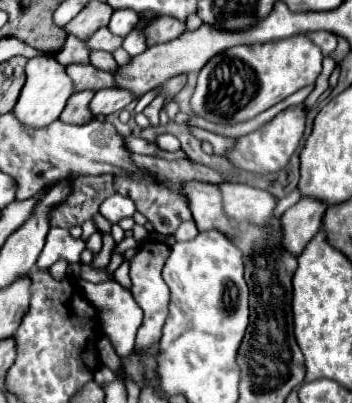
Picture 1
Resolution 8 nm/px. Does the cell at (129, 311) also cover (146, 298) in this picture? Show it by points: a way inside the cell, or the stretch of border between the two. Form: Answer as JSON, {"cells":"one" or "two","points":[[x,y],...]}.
{"cells":"two","points":[[130,289],[136,303],[139,304],[144,312],[141,327],[136,335],[135,349]]}

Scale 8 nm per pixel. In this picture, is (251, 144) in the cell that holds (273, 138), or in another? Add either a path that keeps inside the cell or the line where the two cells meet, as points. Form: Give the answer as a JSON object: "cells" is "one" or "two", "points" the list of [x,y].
{"cells":"one","points":[[264,147]]}

